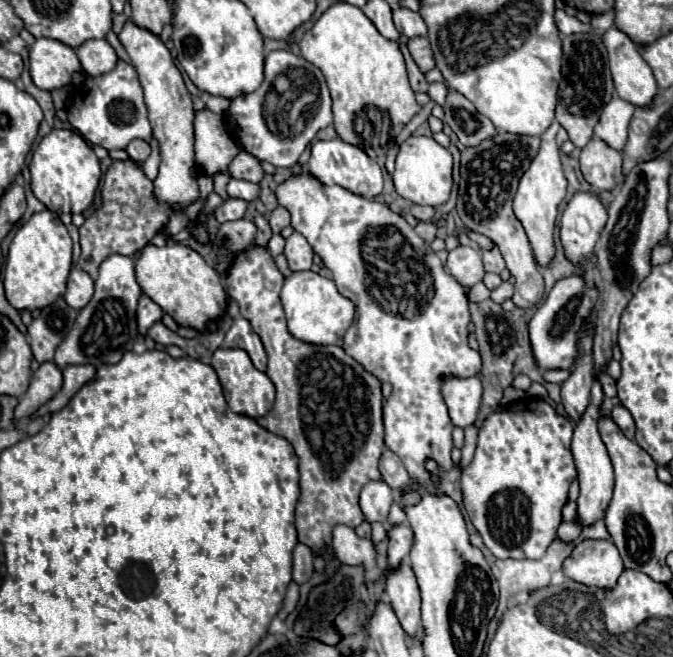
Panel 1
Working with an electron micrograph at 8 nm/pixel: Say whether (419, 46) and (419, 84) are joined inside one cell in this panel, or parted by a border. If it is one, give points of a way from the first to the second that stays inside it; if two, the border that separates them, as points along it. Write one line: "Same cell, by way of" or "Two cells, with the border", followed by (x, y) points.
Two cells, with the border (407, 44), (407, 47), (409, 48), (409, 51), (411, 52), (411, 55), (413, 56), (415, 63), (417, 63), (419, 69), (425, 74)

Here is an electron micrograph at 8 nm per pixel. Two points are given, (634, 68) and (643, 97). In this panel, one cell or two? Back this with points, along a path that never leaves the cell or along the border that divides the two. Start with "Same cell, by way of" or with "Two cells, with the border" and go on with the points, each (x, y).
Same cell, by way of (648, 90)

